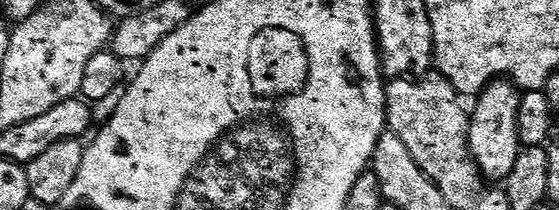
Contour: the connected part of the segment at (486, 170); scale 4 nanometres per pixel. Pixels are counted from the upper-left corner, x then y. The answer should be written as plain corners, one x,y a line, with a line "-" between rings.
496,79
479,94
474,102
475,110
470,110
471,129
467,133
467,141
471,144
479,172
488,182
506,182
507,176
517,163
517,155
521,148
517,131
520,96
520,90
510,80

